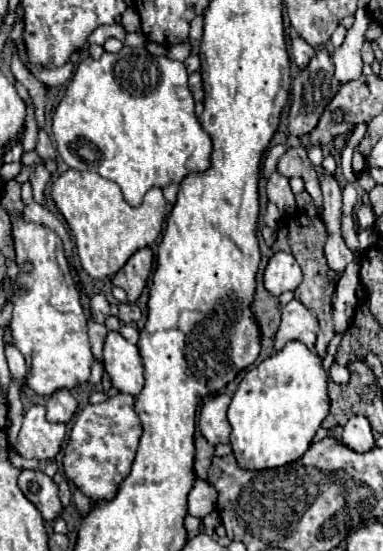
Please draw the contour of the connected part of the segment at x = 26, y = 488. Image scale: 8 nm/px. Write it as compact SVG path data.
M22 470L18 486L24 496L40 510L44 520L54 520L62 512L58 486L42 470Z

